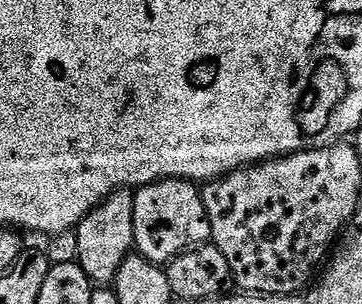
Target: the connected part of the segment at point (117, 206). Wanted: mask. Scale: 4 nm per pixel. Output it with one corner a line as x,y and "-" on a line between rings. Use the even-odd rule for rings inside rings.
119,189
111,193
106,200
86,219
82,219
74,230
76,237
76,254
74,260
77,265
86,271
93,286
108,287
116,280
116,272
120,264
133,252
136,240
134,239
134,193
131,189

